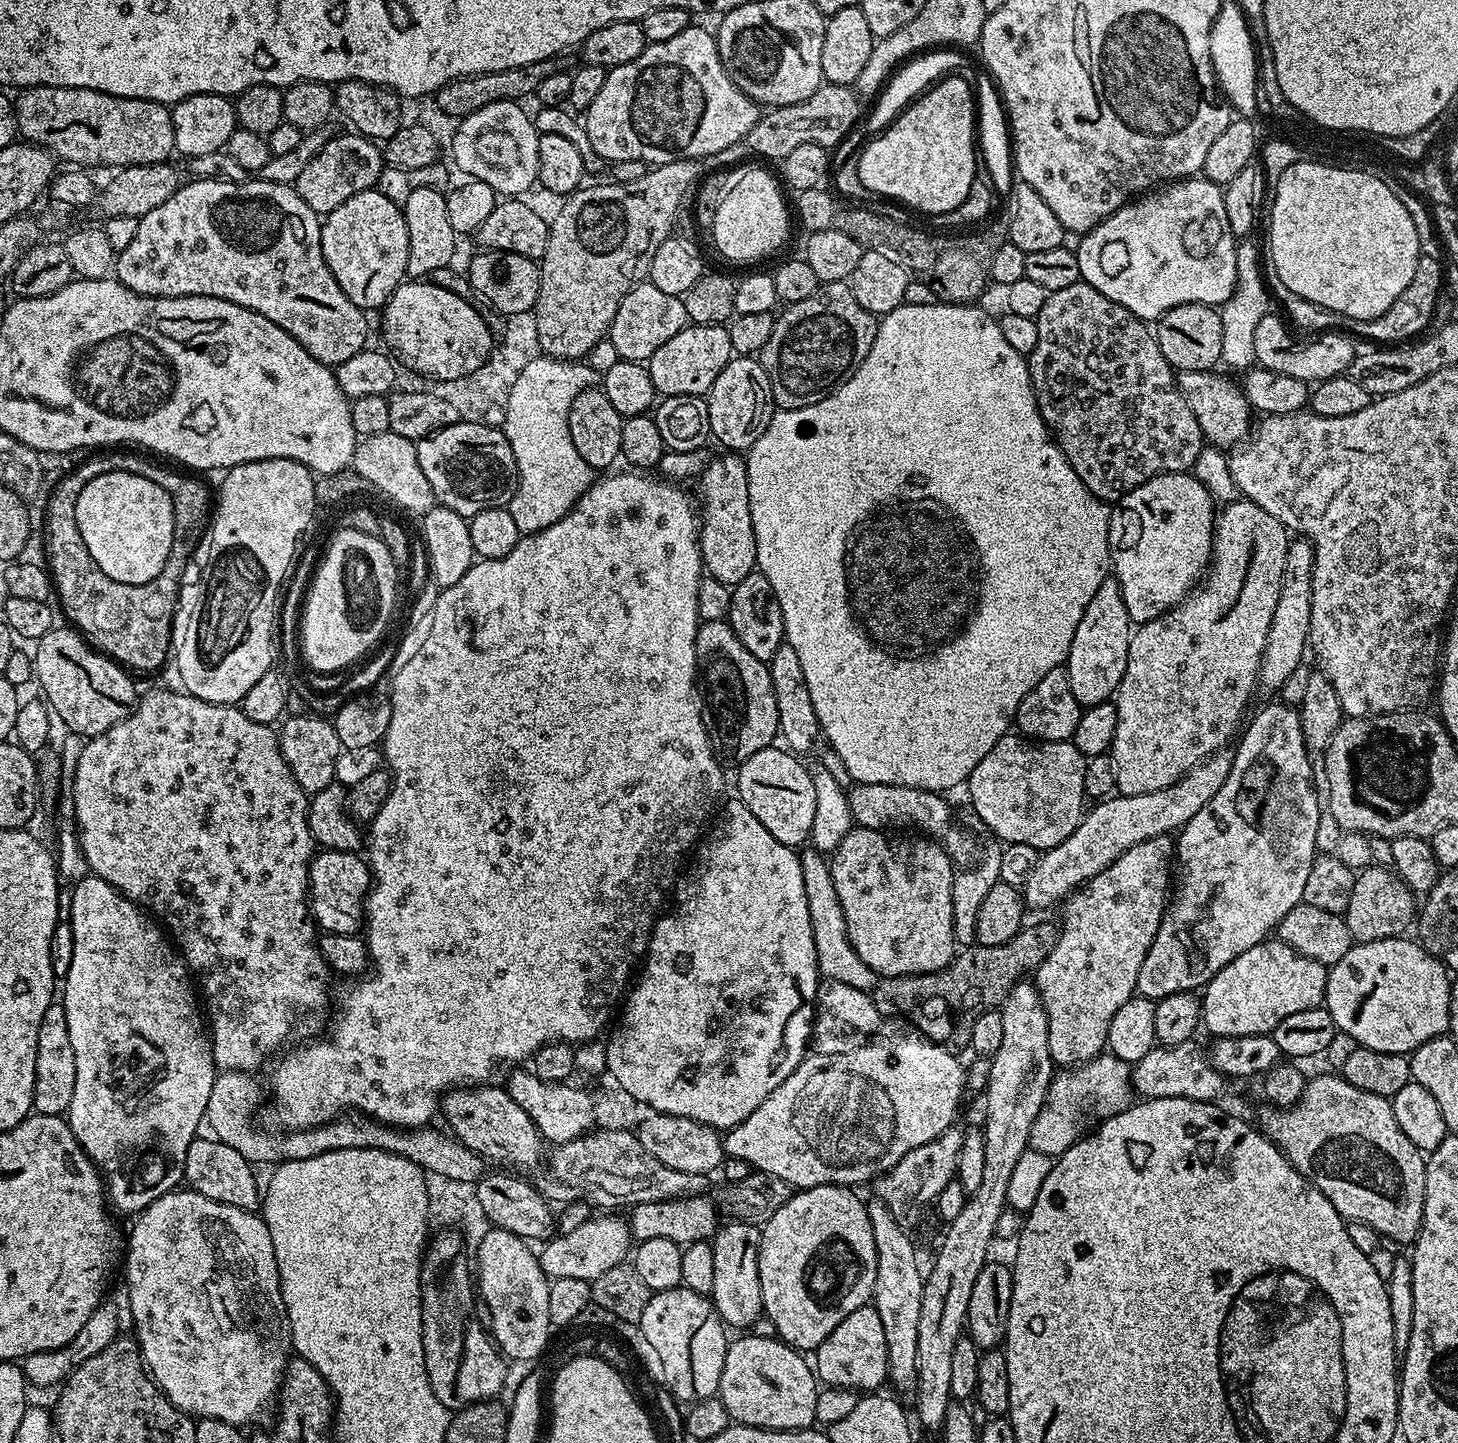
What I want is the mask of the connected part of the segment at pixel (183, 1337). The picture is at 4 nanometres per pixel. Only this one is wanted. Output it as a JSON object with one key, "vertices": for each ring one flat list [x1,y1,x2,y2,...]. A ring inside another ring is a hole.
{"vertices":[[173,1190,162,1198,150,1202,144,1211,131,1221,132,1233,126,1236,126,1255,122,1260,122,1272,128,1279,128,1308,132,1311,132,1324,136,1327,134,1339,140,1349,152,1381,157,1384,179,1412,193,1418,220,1419,222,1422,245,1426,252,1424,277,1399,280,1383,284,1380,290,1357,293,1355,290,1318,286,1314,286,1302,280,1289,278,1258,274,1258,274,1242,270,1242,270,1230,263,1215,238,1206,223,1205,193,1190]]}

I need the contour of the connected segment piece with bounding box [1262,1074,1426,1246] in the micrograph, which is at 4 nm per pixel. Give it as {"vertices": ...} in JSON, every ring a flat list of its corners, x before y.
{"vertices":[[1343,1075,1316,1076,1304,1085,1300,1101,1290,1108,1272,1110,1262,1123,1262,1131,1283,1156,1289,1160,1304,1179,1316,1185,1326,1198,1330,1198,1330,1206,1338,1210,1338,1214,1346,1222,1366,1222,1385,1241,1393,1245,1411,1245,1416,1239,1422,1218,1424,1191,1426,1190,1425,1153,1402,1134,1398,1122,1394,1118,1394,1110,1389,1097,1378,1094,1366,1094,1366,1090,1358,1090,1358,1086,1350,1086]]}

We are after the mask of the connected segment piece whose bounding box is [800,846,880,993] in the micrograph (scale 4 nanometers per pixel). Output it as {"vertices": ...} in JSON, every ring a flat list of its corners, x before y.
{"vertices":[[813,847,803,849,800,854,803,886,806,887,807,905,810,908,811,929,814,930,816,967,823,979,842,982,869,993,880,979,876,972,862,962,849,942,846,930,845,914,838,899,838,890,834,887,832,869,823,853]]}

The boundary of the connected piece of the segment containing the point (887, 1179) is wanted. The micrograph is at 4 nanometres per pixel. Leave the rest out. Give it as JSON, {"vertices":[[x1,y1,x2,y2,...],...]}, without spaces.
{"vertices":[[960,1126,947,1128,937,1139,926,1142,926,1146,918,1146,918,1150,910,1150,901,1160,874,1181,875,1199,881,1200,894,1214,894,1218,902,1227,915,1230,924,1216,924,1211,935,1205,938,1194,946,1190,946,1186,957,1175,959,1152,962,1150,965,1129]]}

